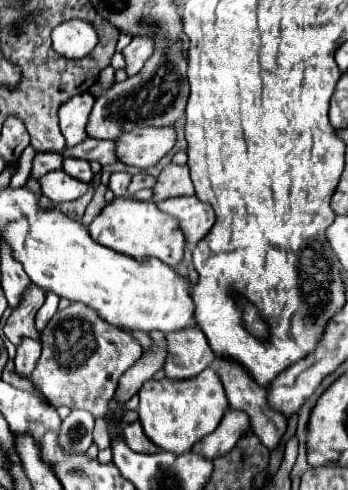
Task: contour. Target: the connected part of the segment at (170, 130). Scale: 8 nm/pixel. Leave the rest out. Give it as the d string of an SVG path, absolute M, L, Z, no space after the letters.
M171 125L133 129L117 139L117 157L127 165L147 169L165 157L173 149L175 141L177 131Z

